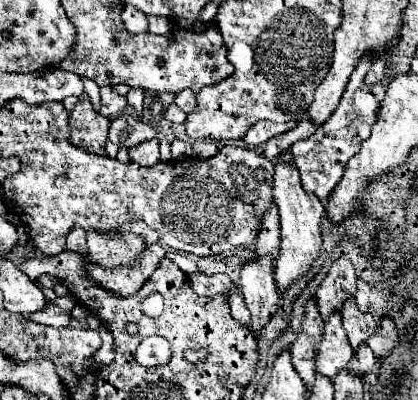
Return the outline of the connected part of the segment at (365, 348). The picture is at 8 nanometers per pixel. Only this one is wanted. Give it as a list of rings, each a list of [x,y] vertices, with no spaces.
[[[363,343],[363,345],[355,351],[355,355],[353,355],[353,361],[351,361],[353,373],[357,373],[359,377],[365,377],[365,375],[369,375],[369,373],[373,371],[375,363],[377,363],[377,359],[375,359],[375,355],[371,353],[369,345]]]

